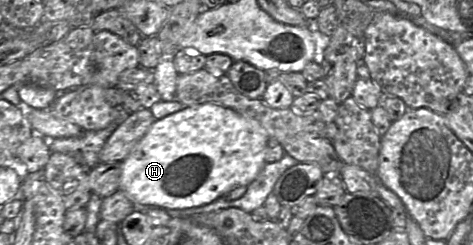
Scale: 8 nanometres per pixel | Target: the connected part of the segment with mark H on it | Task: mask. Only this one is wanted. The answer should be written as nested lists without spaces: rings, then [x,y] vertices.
[[[213,103],[184,107],[175,113],[155,120],[145,135],[131,150],[129,155],[121,162],[119,190],[121,190],[134,205],[150,205],[150,207],[163,209],[187,209],[204,206],[237,187],[248,186],[253,182],[266,164],[265,150],[269,143],[270,139],[266,130],[256,120],[245,117],[230,108]]]

